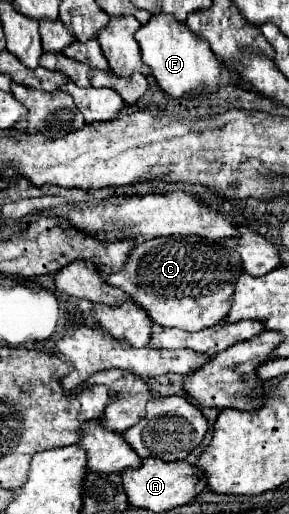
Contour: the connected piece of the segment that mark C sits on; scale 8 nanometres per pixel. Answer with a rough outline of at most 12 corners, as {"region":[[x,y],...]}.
{"region":[[196,235],[136,245],[108,283],[156,325],[224,321],[244,267]]}

